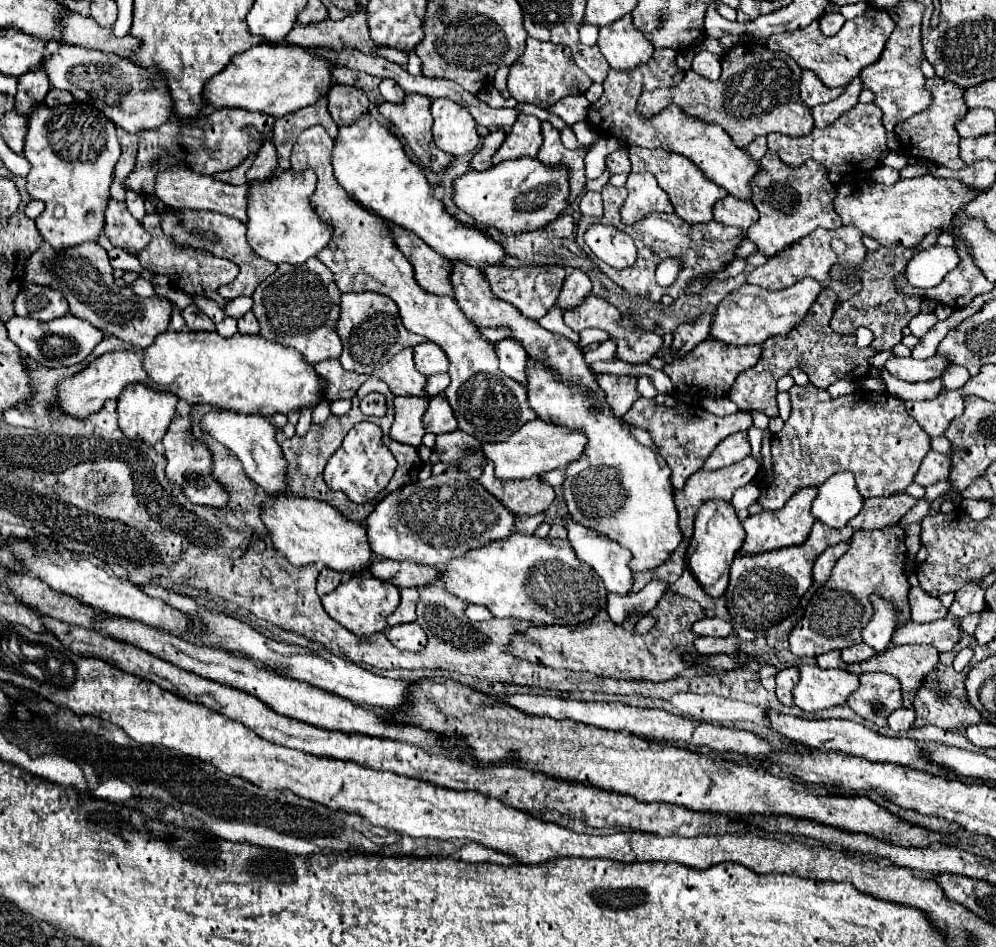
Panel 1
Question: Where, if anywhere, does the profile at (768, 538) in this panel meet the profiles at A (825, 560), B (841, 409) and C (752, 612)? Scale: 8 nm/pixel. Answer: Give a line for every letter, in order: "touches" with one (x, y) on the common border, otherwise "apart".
A: apart
B: touches (789, 498)
C: touches (781, 547)

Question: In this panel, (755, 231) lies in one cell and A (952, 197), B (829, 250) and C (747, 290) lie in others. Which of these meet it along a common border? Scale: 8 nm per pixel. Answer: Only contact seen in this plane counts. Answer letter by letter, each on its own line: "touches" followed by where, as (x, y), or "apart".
A: touches (835, 207)
B: touches (805, 236)
C: apart

